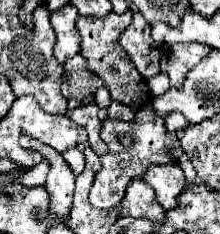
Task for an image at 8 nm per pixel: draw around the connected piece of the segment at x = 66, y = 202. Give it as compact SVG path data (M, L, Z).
M22 136L20 138L20 146L40 152L44 162L48 162L50 170L48 170L48 176L46 176L44 188L50 194L50 214L68 216L68 210L72 206L72 194L74 194L76 176L72 174L70 166L62 158L62 154L56 152L54 148L46 146L44 142L30 138L30 136Z

